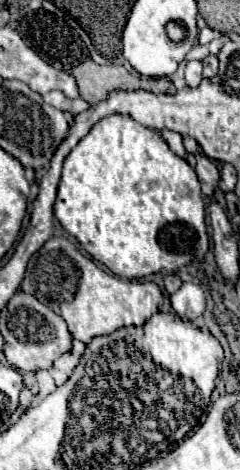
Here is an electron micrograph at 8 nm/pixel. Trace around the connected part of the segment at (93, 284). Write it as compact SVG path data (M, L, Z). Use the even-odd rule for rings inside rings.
M52 237L28 261L22 291L34 295L68 323L74 339L88 343L92 337L108 335L120 327L144 325L162 305L162 291L154 282L120 279L98 267L66 237Z

